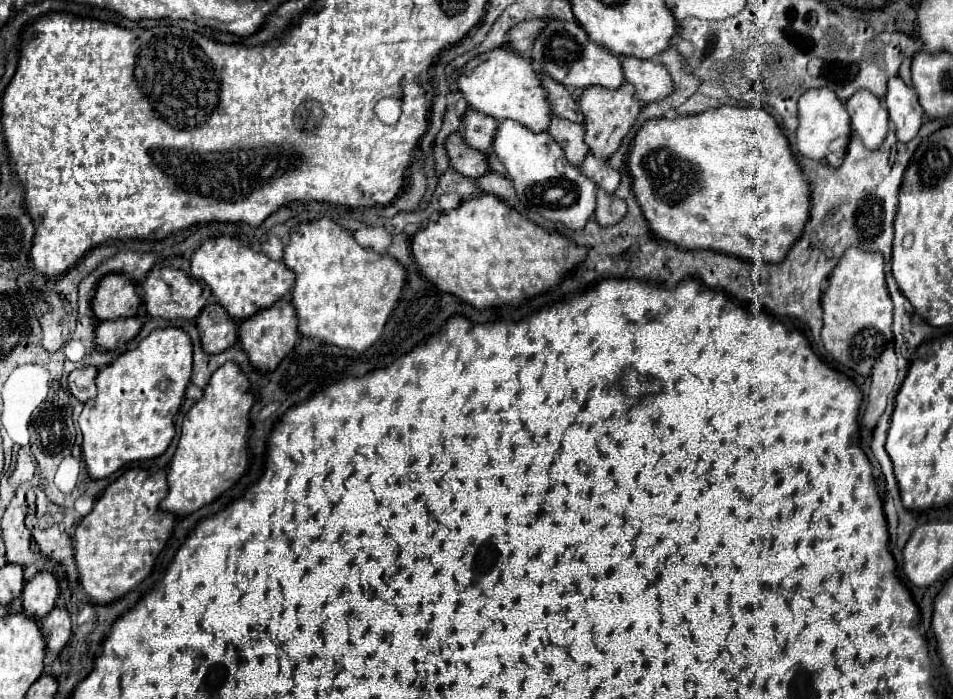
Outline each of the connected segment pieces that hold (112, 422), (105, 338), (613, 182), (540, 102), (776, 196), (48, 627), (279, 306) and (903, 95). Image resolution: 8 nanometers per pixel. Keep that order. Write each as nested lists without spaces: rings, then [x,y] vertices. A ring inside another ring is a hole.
[[[164,328],[154,330],[148,338],[144,338],[134,350],[124,352],[112,364],[98,372],[98,396],[84,404],[80,414],[82,428],[82,454],[88,466],[88,474],[92,478],[106,478],[114,474],[128,462],[150,460],[160,456],[174,438],[174,414],[180,410],[186,386],[190,384],[192,374],[192,340],[180,328]]]
[[[118,318],[110,322],[100,322],[96,344],[106,350],[112,350],[136,338],[140,330],[142,330],[142,322],[138,318],[122,318],[122,320]]]
[[[588,154],[584,164],[582,164],[582,172],[592,178],[598,188],[604,188],[608,194],[614,194],[614,190],[620,184],[620,172],[614,170],[606,160],[596,158],[594,154]]]
[[[494,48],[476,56],[464,66],[458,84],[468,100],[470,108],[490,114],[496,120],[516,120],[534,132],[546,132],[552,120],[552,106],[548,102],[548,92],[542,86],[540,74],[532,68],[532,62],[518,56],[510,48]]]
[[[760,106],[710,108],[674,120],[648,120],[628,154],[632,190],[654,234],[680,248],[708,248],[736,258],[778,264],[802,236],[810,214],[810,184],[778,122]]]
[[[56,606],[48,616],[42,618],[42,630],[50,652],[60,652],[72,636],[72,618],[64,606]]]
[[[278,300],[276,304],[272,304],[270,308],[260,310],[258,314],[254,314],[252,318],[240,322],[240,344],[246,350],[246,354],[250,356],[250,362],[264,370],[276,370],[278,362],[282,362],[282,358],[296,346],[300,334],[298,334],[298,322],[294,322],[294,306],[290,304],[290,300]]]
[[[894,76],[888,80],[888,94],[884,100],[886,100],[890,120],[894,122],[898,140],[910,142],[912,138],[916,138],[924,118],[924,110],[918,104],[916,90],[904,84],[900,76]]]

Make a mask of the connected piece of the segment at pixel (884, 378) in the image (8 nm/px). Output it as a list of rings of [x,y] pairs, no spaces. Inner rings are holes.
[[[888,346],[884,350],[884,354],[878,358],[878,362],[874,364],[874,368],[872,368],[870,398],[868,398],[868,406],[866,406],[864,418],[862,418],[866,428],[874,428],[878,418],[882,416],[882,412],[886,408],[888,394],[892,392],[894,382],[896,382],[896,374],[898,374],[896,354],[894,354],[894,348]]]

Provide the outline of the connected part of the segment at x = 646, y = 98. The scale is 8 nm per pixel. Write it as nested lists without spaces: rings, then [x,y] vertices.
[[[626,56],[622,58],[622,66],[626,70],[626,82],[636,86],[638,100],[648,104],[674,92],[674,80],[660,62]]]

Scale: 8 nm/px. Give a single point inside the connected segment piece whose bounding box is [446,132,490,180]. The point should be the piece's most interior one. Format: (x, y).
(469, 162)

